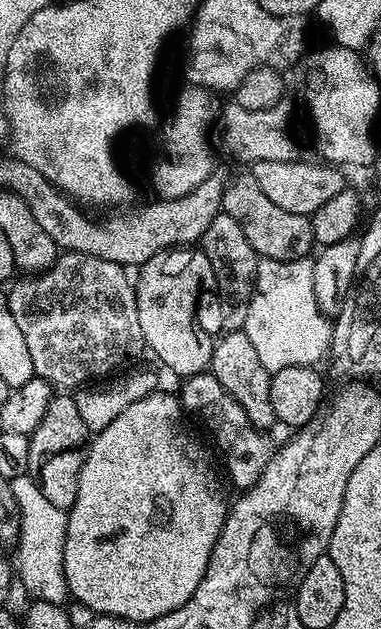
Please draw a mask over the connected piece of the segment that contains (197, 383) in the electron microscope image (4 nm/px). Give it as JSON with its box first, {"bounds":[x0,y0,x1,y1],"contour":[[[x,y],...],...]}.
{"bounds":[179,372,275,492],"contour":[[[212,372],[196,374],[184,379],[180,383],[179,397],[181,409],[186,415],[198,418],[207,429],[213,433],[213,442],[225,461],[225,470],[229,478],[238,487],[238,491],[244,492],[254,486],[267,464],[273,458],[275,442],[269,439],[270,435],[264,430],[256,430],[247,420],[247,412],[239,408],[239,404],[228,394],[215,380]]]}

